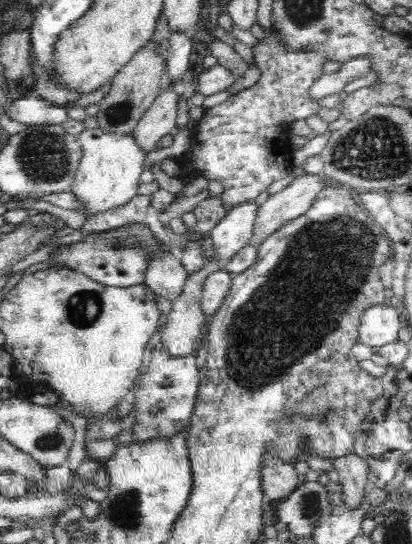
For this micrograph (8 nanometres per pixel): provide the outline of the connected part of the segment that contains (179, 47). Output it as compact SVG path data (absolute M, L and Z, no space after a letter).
M172 30L169 38L169 47L166 51L166 64L168 64L168 74L166 83L181 80L181 74L186 71L189 65L189 57L192 53L193 36L188 35L188 31Z

